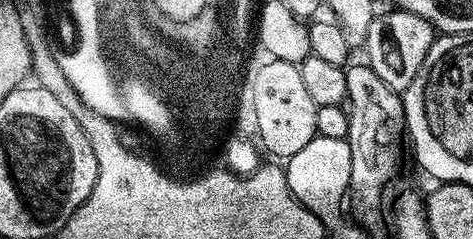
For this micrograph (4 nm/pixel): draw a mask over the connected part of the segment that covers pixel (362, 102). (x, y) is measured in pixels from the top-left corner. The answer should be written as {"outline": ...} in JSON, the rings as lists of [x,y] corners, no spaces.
{"outline":[[[354,64],[346,67],[347,75],[345,76],[345,88],[347,89],[347,100],[345,103],[347,119],[349,120],[349,132],[347,133],[346,140],[349,144],[349,149],[352,152],[352,178],[351,187],[349,191],[349,202],[353,204],[361,213],[367,214],[370,210],[375,210],[383,202],[383,193],[387,190],[387,185],[395,178],[395,173],[399,170],[399,134],[401,138],[401,131],[404,129],[405,123],[403,121],[403,100],[400,91],[389,88],[389,84],[385,84],[385,80],[381,80],[381,76],[377,76],[377,72],[373,72],[373,68],[366,64],[360,64],[360,66],[354,66]]]}

